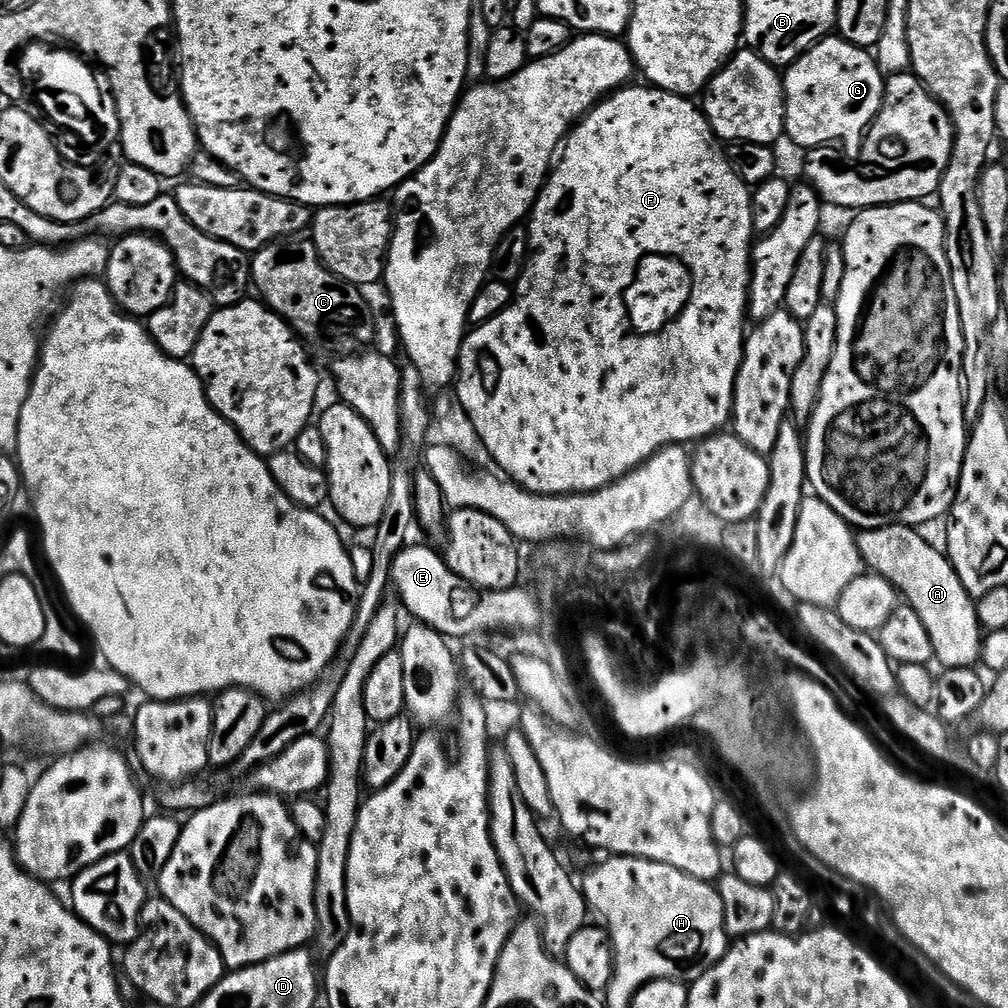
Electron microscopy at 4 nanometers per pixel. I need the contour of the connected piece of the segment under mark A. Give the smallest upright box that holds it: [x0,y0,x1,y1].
[856,524,986,669]

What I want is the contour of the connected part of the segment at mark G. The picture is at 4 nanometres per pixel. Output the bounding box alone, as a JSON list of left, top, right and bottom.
[782,34,886,150]

